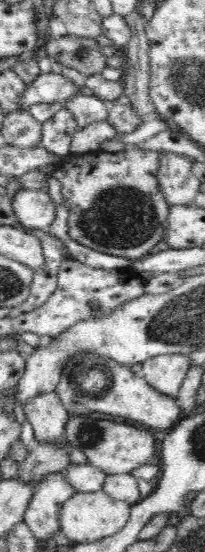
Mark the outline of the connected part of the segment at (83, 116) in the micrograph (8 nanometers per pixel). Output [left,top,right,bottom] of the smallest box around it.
[63,92,109,129]

